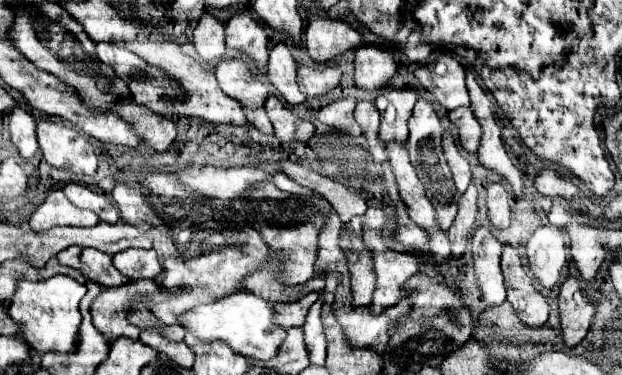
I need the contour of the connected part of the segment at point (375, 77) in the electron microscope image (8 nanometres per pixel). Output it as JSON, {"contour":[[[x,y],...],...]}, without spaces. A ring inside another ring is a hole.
{"contour":[[[362,45],[356,49],[354,59],[354,83],[360,89],[380,89],[386,87],[388,81],[396,73],[396,63],[392,53],[382,49],[380,45]]]}

